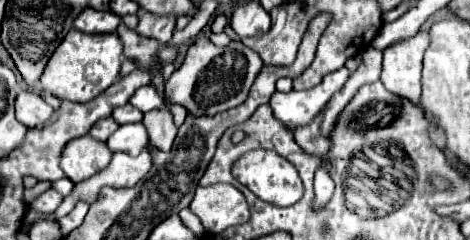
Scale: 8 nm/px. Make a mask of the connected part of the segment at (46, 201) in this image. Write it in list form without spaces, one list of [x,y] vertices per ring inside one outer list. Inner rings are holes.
[[[48,189],[32,201],[32,208],[41,213],[52,213],[59,207],[60,203],[62,203],[62,195],[56,193],[54,189]]]

